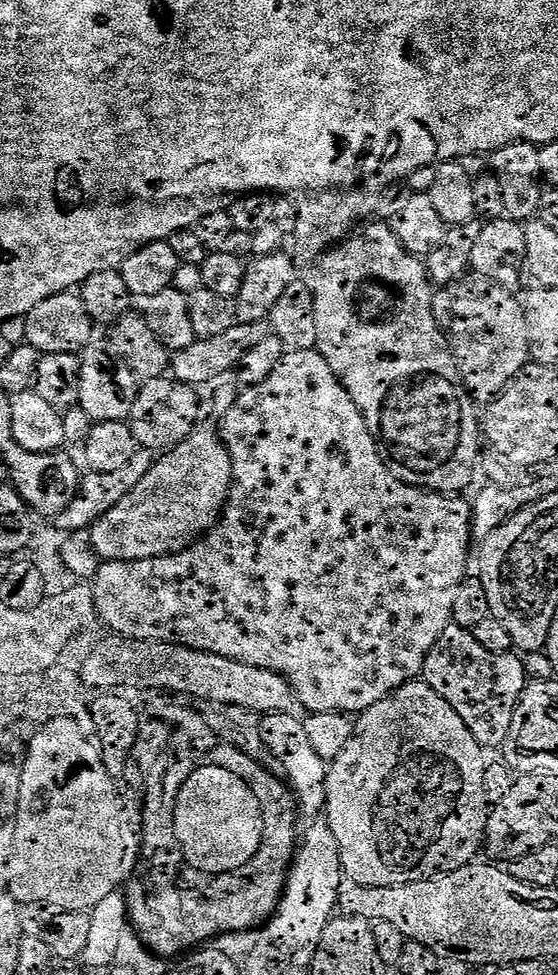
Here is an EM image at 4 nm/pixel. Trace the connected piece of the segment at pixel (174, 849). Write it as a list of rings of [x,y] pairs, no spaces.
[[[171,829],[160,830],[159,846],[162,850],[152,851],[142,844],[140,859],[126,885],[128,918],[131,926],[145,948],[158,957],[173,958],[172,956],[180,956],[184,952],[180,956],[183,957],[224,933],[257,929],[272,919],[276,907],[280,905],[284,885],[288,883],[290,865],[280,864],[280,856],[284,856],[284,852],[276,852],[276,848],[268,844],[268,836],[262,836],[258,854],[254,854],[254,858],[250,858],[246,866],[217,876],[212,876],[209,872],[199,872],[197,868],[188,864],[184,859],[184,852],[180,849],[176,833]]]

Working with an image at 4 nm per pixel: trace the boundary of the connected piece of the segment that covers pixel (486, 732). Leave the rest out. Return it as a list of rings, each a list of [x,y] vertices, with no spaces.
[[[455,622],[442,630],[440,637],[428,651],[422,673],[423,683],[431,686],[437,694],[446,698],[446,702],[450,702],[450,706],[454,706],[454,710],[458,710],[458,714],[468,723],[472,732],[479,737],[481,745],[492,746],[506,738],[510,722],[514,718],[516,703],[519,702],[520,695],[524,693],[526,687],[524,661],[514,653],[515,651],[512,650],[494,652],[491,648],[482,646],[482,642],[478,642],[476,635],[467,627]]]

